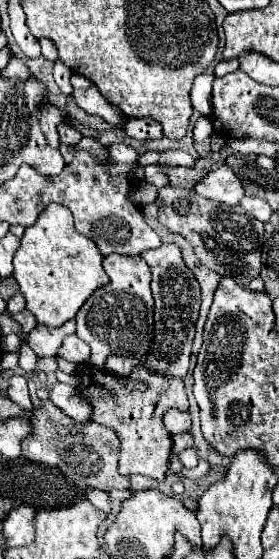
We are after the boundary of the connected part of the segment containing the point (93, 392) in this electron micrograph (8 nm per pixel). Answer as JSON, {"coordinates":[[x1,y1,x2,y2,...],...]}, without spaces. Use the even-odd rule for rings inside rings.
{"coordinates":[[86,366,80,374,80,394,84,398,90,398,94,404,94,422,112,428,122,442,122,454,118,470,124,476,130,474,144,474,154,480,164,480,168,470,168,458,172,450,170,434,166,432,162,424,162,414,170,408,188,410,188,398,184,392,182,380,166,380,162,376,152,376,150,372,144,372,144,368,138,368,132,380,146,380,150,384,148,392,126,392,122,378,106,374,102,370,94,370,92,366]]}

